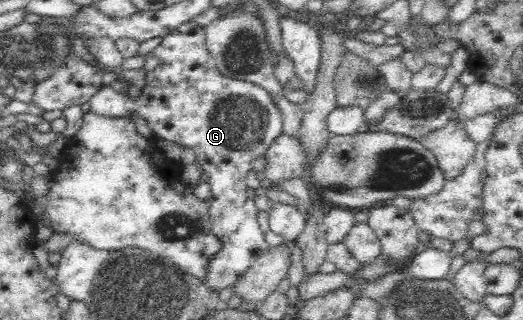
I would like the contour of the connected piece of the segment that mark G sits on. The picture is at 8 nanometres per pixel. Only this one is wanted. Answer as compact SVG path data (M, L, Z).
M195 21L179 25L172 33L163 37L162 42L144 56L146 84L138 98L125 97L111 87L102 86L88 101L90 111L100 116L127 118L140 115L154 131L154 139L167 139L171 143L191 147L195 152L195 162L201 165L208 175L211 197L206 199L209 204L210 230L222 242L222 249L214 255L214 259L206 267L203 283L218 294L227 287L233 287L244 277L249 268L256 263L269 249L265 241L265 233L261 231L255 207L255 189L246 184L247 173L252 170L252 163L282 133L282 115L271 94L263 87L241 81L237 78L225 77L217 69L216 61L206 48L205 29Z

